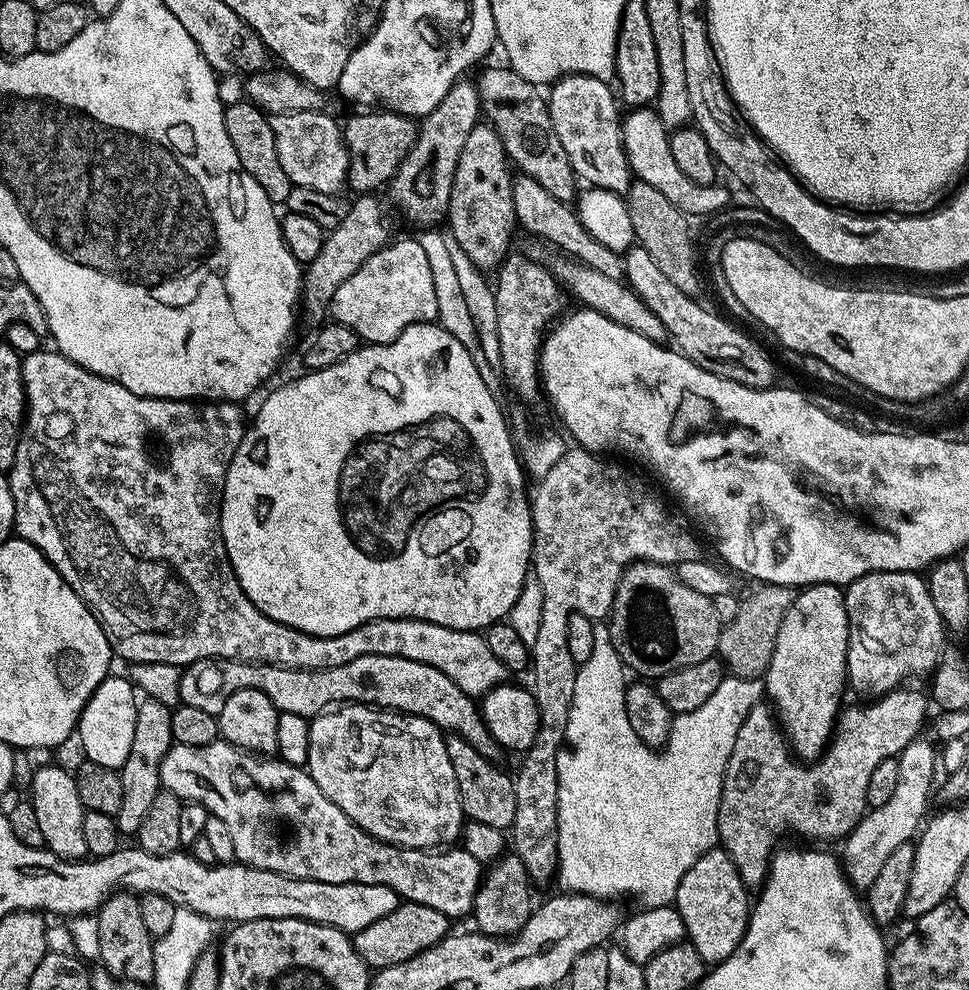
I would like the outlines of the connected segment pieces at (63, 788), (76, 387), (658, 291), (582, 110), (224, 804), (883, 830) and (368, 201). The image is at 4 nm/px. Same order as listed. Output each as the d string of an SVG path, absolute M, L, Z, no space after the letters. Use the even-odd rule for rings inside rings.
M44 764L32 776L30 799L38 827L42 829L44 847L63 860L82 860L88 856L86 838L82 834L82 818L86 811L82 798L78 798L76 777L71 771L56 764Z
M51 351L29 352L20 361L26 399L26 419L22 424L22 435L16 441L16 460L7 473L16 511L14 532L19 539L33 544L56 567L58 574L62 574L64 581L84 599L84 604L96 615L96 621L102 626L113 653L119 659L121 656L125 662L133 664L166 662L177 666L187 666L199 660L241 660L247 664L277 664L283 668L326 670L330 666L346 666L346 662L354 662L354 658L363 656L397 656L410 658L414 662L426 662L426 666L442 670L446 678L454 682L454 686L458 686L467 696L473 698L483 698L492 688L497 688L509 679L508 668L502 666L498 658L494 658L490 646L486 646L480 632L463 632L431 624L425 620L371 620L362 626L354 626L354 630L346 630L346 634L311 636L282 622L274 622L274 618L262 614L262 610L258 610L258 606L254 606L254 602L246 598L234 574L220 529L220 499L224 493L227 464L234 458L246 431L246 419L244 420L244 412L240 409L243 407L236 402L159 400L153 396L139 396L126 390L126 386L94 374L73 360L66 359L59 351ZM148 432L164 440L164 448L168 451L168 461L165 464L155 464L148 457Z
M639 246L629 248L622 256L624 261L624 280L633 292L658 314L665 333L672 336L671 343L690 362L702 366L710 374L718 374L730 382L738 382L751 388L771 388L777 383L776 368L768 357L768 352L760 344L755 344L744 332L739 332L728 320L723 320L716 312L703 308L699 299L686 295L666 274L662 274L658 262L646 254ZM676 343L676 344L675 344Z
M563 76L561 80L551 85L546 99L550 118L554 122L554 134L558 134L558 142L562 142L562 150L566 150L566 158L570 158L570 166L577 177L581 181L589 180L586 182L594 188L619 194L627 193L634 177L624 153L624 143L620 133L622 111L620 112L621 105L618 103L618 96L613 85L609 81L589 76Z
M217 738L215 742L206 746L182 746L181 744L173 743L172 748L166 754L166 758L162 758L160 783L167 791L179 796L181 801L193 800L198 802L202 806L206 806L209 814L222 818L222 822L226 822L226 826L230 826L230 838L234 838L234 854L236 855L236 860L241 864L249 864L252 868L270 870L271 872L277 872L290 878L298 878L299 880L317 880L318 882L334 882L335 884L341 884L342 882L385 884L390 886L390 890L394 890L405 901L421 904L422 906L430 906L450 918L464 915L467 917L472 911L472 903L476 897L476 891L480 888L482 879L482 865L474 858L470 858L470 854L466 854L463 846L452 846L447 850L425 850L422 848L400 848L396 844L382 842L378 838L374 838L370 833L363 832L349 816L342 814L342 810L338 810L338 806L334 806L334 802L330 802L330 798L326 798L326 794L322 794L322 790L318 790L314 778L308 775L304 768L290 766L279 758L261 759L259 755L246 752L243 748L236 748L223 738Z
M917 738L902 750L898 757L898 786L890 794L890 802L865 812L852 831L843 837L842 867L853 888L867 890L878 878L886 858L898 846L909 843L921 831L924 811L928 808L928 795L932 792L932 779L938 773L938 748L925 738Z
M376 194L357 195L356 201L353 199L349 203L346 218L342 218L342 222L338 222L338 226L325 235L322 250L318 250L318 256L303 269L302 316L312 326L325 323L334 290L338 290L338 286L342 286L342 282L346 282L346 278L350 278L350 274L354 274L354 270L358 270L358 266L366 262L366 258L382 250L390 242L393 235L392 220L378 197Z

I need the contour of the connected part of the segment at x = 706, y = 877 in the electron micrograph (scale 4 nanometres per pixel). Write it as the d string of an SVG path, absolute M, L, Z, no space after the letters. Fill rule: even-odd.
M717 846L702 854L702 858L698 858L698 862L686 870L676 891L674 907L680 912L684 923L687 943L702 954L705 965L715 966L730 958L730 954L734 954L742 942L748 928L750 892L744 887L730 854Z

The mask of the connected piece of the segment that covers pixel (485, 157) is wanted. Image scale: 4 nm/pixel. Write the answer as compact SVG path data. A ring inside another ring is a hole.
M487 122L477 124L474 130L470 130L470 138L466 138L466 146L462 146L458 166L454 170L446 228L458 240L473 266L481 270L499 269L510 252L512 228L517 227L512 197L514 178L508 168L508 155L496 131Z

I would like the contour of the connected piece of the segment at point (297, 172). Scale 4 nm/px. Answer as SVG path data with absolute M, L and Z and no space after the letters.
M327 111L318 112L281 112L271 117L272 129L274 130L274 146L278 146L278 162L282 162L282 170L286 170L286 178L290 178L290 182L298 188L309 188L310 190L322 190L322 194L341 195L345 191L348 182L348 147L344 145L344 133L341 125L336 124L336 120L332 116L327 116Z

